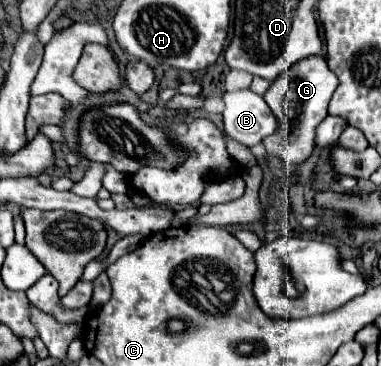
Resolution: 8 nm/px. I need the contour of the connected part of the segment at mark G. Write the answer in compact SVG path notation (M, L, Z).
M311 56L297 62L289 72L279 76L267 94L263 96L273 114L279 118L281 126L271 136L263 138L263 146L269 156L277 156L287 162L287 170L295 172L295 166L305 162L315 148L315 128L327 118L327 106L337 88L337 78L329 70L325 58Z

